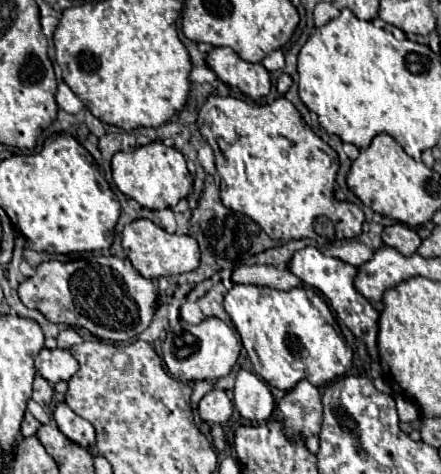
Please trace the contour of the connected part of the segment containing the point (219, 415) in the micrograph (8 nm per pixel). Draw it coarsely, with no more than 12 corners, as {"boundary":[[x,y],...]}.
{"boundary":[[222,388],[206,394],[198,416],[208,424],[224,424],[234,406]]}

